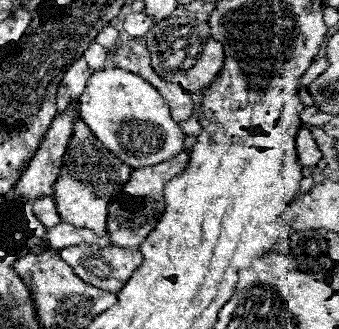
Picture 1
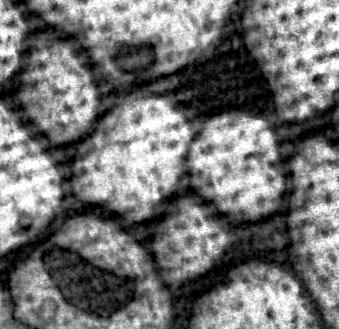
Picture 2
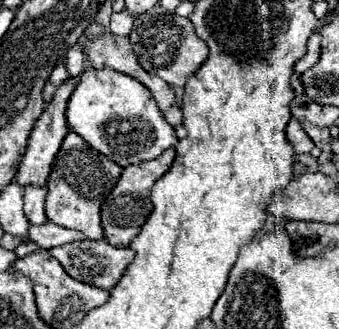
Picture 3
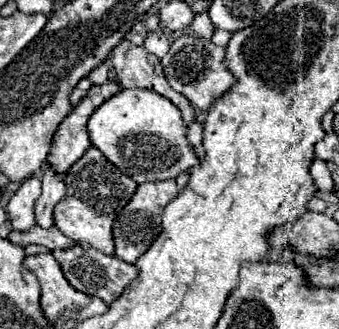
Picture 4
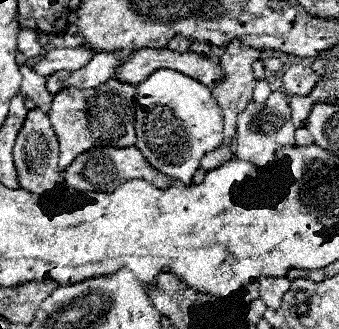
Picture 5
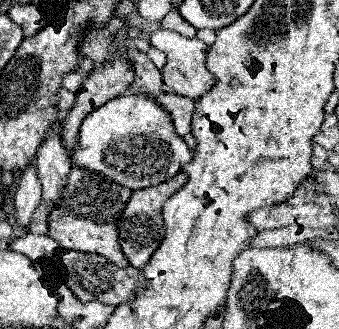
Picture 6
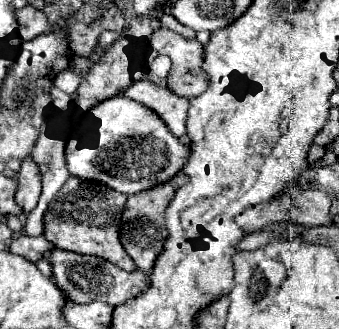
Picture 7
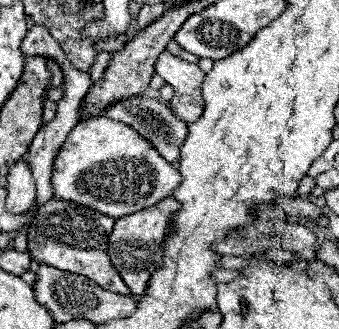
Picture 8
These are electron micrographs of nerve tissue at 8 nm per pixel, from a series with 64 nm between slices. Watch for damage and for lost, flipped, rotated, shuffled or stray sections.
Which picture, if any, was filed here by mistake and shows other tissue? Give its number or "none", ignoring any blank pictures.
2

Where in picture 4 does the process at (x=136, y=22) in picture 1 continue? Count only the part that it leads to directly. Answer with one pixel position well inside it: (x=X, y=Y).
(x=157, y=44)

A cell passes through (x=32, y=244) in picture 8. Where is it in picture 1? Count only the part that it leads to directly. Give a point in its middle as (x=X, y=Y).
(x=91, y=177)

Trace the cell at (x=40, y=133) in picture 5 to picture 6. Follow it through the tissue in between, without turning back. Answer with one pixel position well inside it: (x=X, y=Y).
(x=94, y=279)

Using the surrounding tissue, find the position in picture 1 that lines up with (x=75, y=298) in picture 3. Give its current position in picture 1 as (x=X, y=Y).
(x=82, y=299)

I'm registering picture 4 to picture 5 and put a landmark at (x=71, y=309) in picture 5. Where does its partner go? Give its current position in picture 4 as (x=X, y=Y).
(x=238, y=328)

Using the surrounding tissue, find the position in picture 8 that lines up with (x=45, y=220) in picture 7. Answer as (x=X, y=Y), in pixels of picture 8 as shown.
(x=34, y=233)

